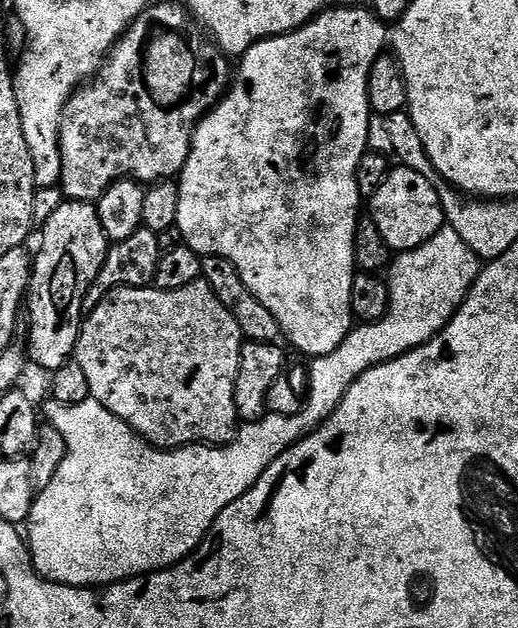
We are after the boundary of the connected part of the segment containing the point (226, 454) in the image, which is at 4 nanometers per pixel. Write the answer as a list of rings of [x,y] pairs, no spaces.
[[[447,225],[434,233],[430,241],[418,245],[418,249],[399,252],[390,263],[392,276],[386,279],[388,311],[377,323],[353,326],[334,353],[318,355],[311,360],[308,395],[306,391],[300,411],[293,415],[268,413],[254,423],[244,423],[237,430],[235,439],[227,445],[161,449],[141,439],[96,399],[69,407],[49,402],[47,422],[55,431],[62,433],[62,441],[66,441],[66,457],[62,457],[62,465],[58,465],[54,481],[39,488],[32,501],[32,512],[26,524],[26,542],[34,570],[51,583],[99,589],[139,575],[165,571],[175,563],[181,563],[203,541],[222,509],[234,505],[234,501],[238,501],[238,497],[242,497],[256,484],[258,477],[270,469],[278,456],[330,418],[342,397],[346,397],[350,385],[354,385],[362,373],[431,341],[454,317],[481,270],[481,259]]]

